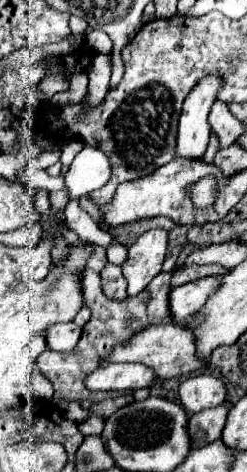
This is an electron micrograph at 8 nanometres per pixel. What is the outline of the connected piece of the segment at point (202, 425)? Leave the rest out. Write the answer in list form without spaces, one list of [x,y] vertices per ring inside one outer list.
[[[225,401],[223,405],[215,407],[215,409],[205,409],[205,411],[199,411],[191,417],[189,435],[191,435],[191,447],[193,449],[205,447],[205,445],[209,445],[221,437],[229,409],[231,409],[231,403]]]

